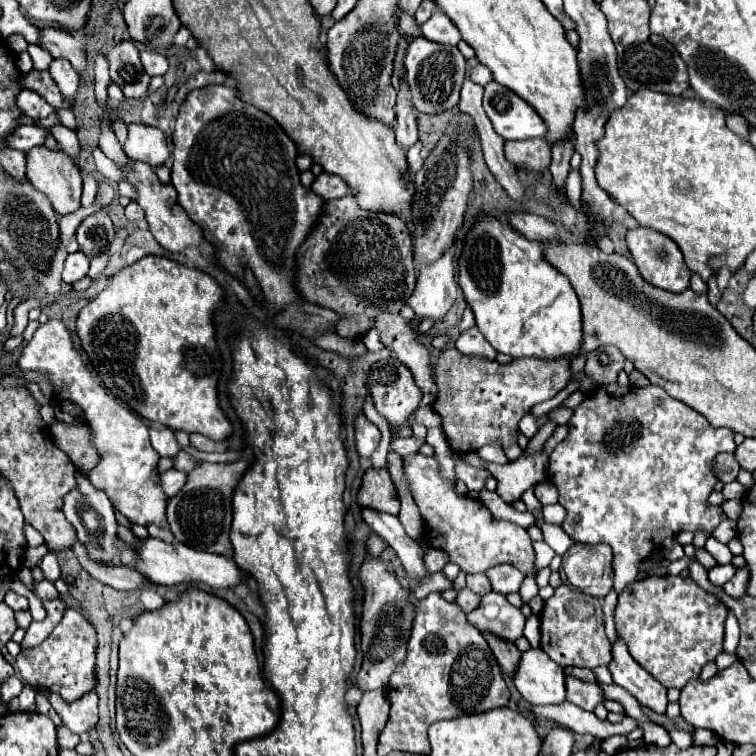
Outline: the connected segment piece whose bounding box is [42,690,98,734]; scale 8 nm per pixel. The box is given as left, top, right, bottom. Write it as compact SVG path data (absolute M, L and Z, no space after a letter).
M42 690L42 694L48 696L48 702L62 716L62 722L68 724L68 728L72 732L84 734L98 724L98 696L96 696L96 692L88 692L72 704L64 702L58 694L44 692L44 690Z

